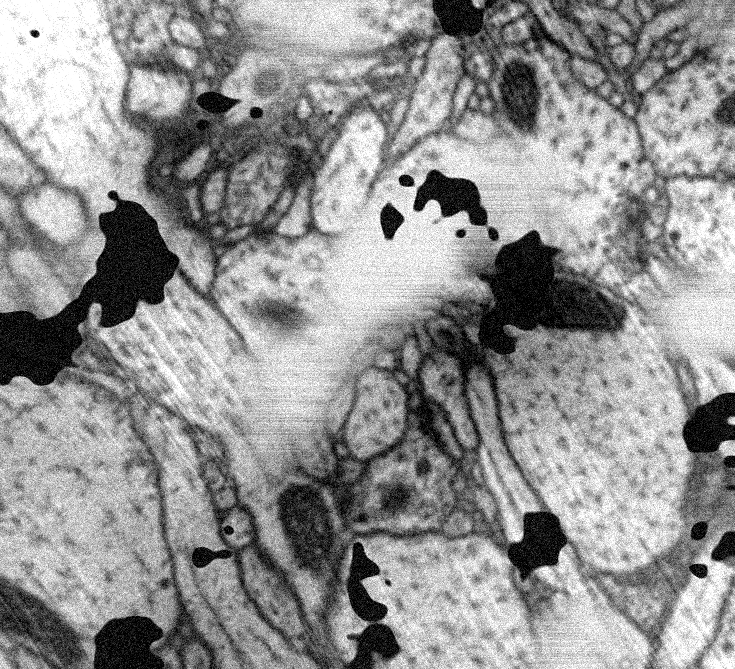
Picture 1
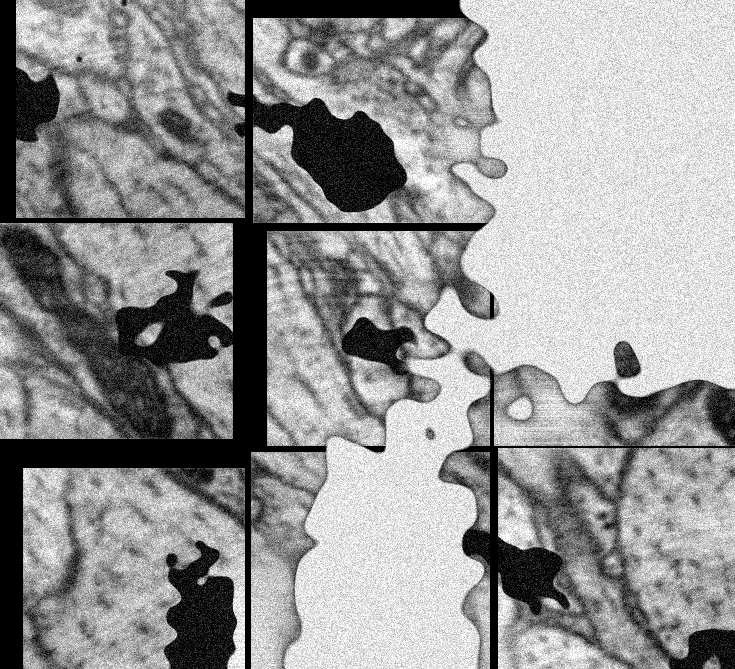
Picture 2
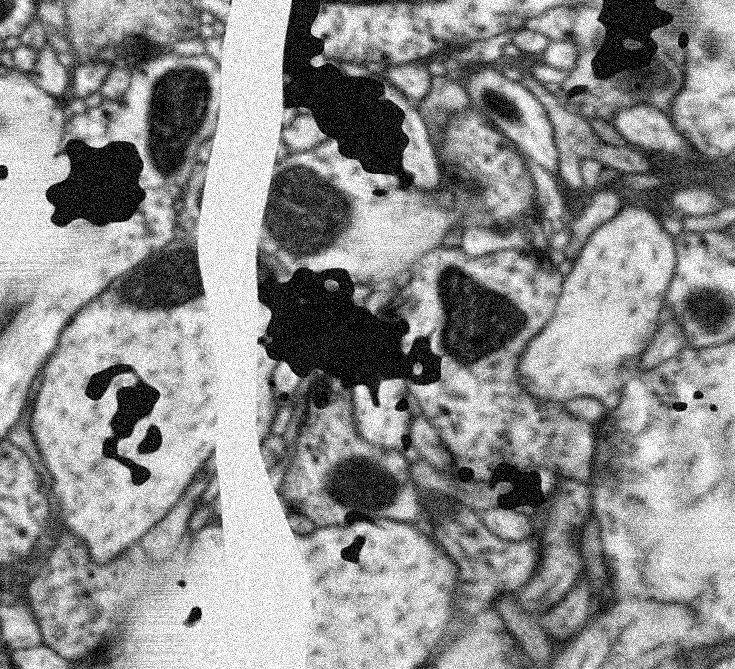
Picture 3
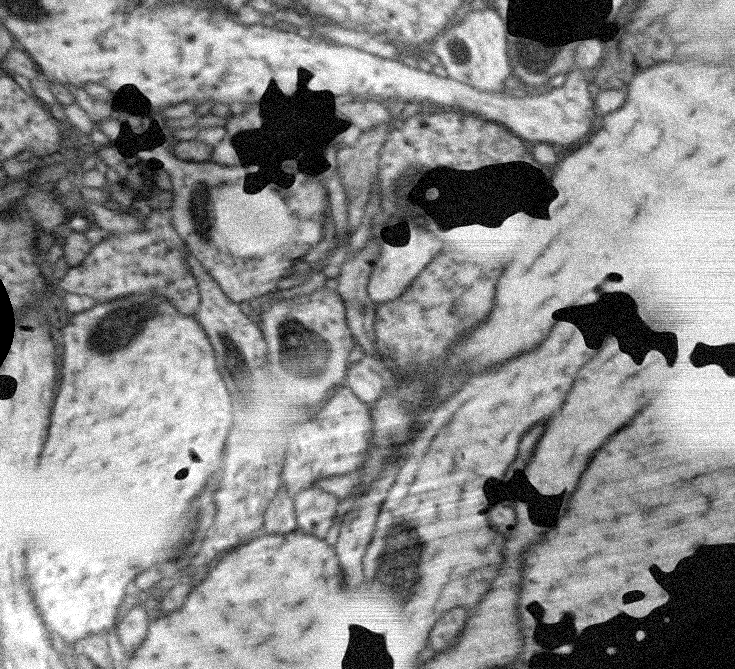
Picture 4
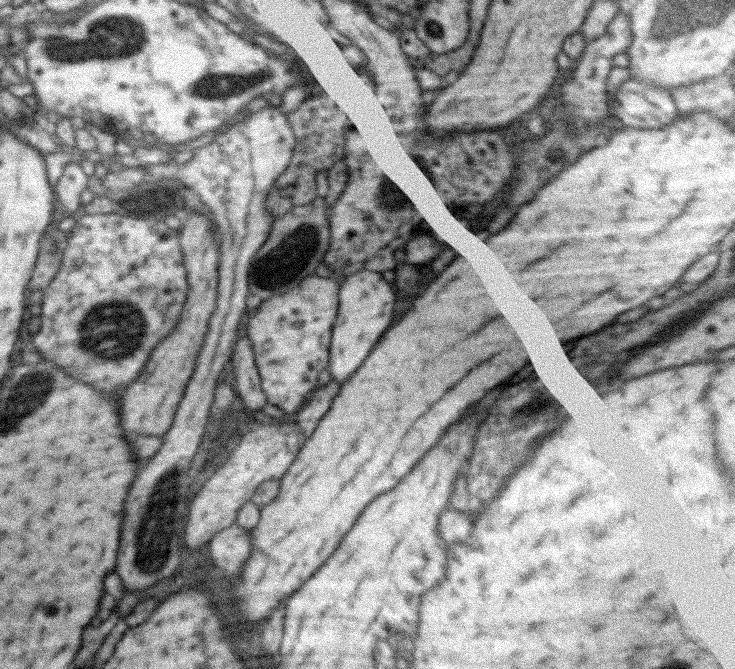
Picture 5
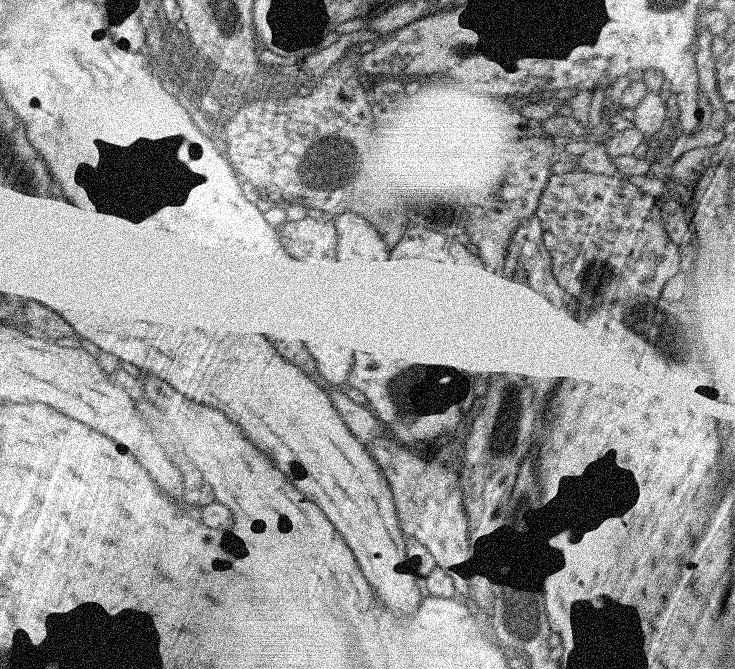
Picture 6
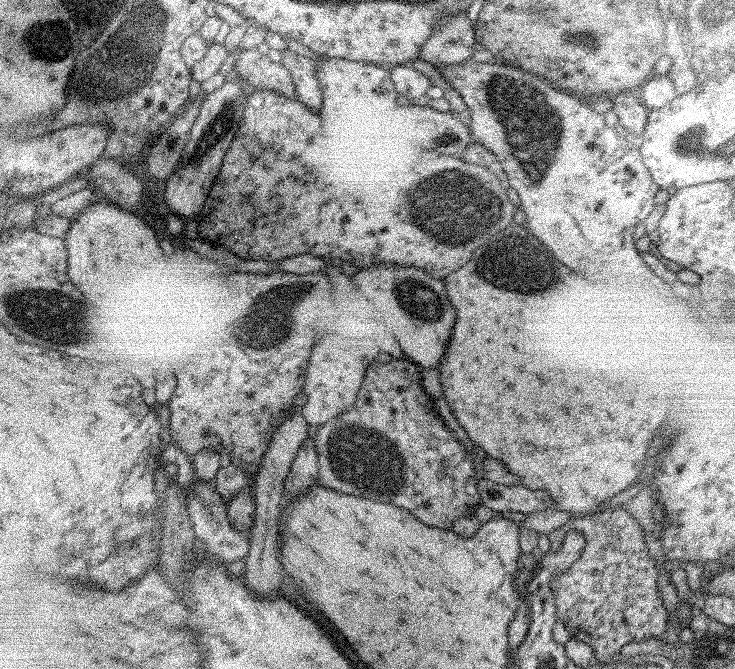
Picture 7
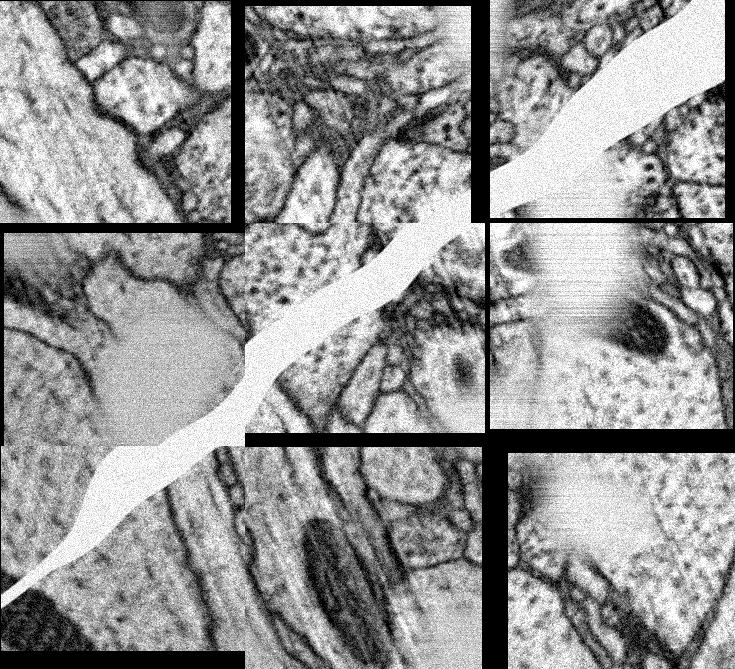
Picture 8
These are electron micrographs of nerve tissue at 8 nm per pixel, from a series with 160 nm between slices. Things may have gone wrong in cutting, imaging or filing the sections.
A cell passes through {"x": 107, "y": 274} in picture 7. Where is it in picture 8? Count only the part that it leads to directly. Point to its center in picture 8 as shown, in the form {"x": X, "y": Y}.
{"x": 317, "y": 571}

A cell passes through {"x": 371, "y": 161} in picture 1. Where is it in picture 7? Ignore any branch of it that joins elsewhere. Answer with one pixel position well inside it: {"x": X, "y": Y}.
{"x": 357, "y": 96}

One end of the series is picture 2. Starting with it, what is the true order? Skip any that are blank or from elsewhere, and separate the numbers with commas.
2, 5, 6, 4, 8, 1, 3, 7

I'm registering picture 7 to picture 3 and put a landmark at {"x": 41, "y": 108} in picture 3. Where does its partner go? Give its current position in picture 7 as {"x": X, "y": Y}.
{"x": 663, "y": 118}

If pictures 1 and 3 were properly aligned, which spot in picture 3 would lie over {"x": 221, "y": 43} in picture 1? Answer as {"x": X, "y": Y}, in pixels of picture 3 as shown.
{"x": 531, "y": 51}

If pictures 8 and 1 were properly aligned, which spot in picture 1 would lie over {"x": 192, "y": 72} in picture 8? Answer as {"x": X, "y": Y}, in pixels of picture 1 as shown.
{"x": 229, "y": 85}

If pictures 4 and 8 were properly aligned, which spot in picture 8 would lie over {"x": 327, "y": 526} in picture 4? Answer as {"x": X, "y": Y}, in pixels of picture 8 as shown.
{"x": 431, "y": 561}

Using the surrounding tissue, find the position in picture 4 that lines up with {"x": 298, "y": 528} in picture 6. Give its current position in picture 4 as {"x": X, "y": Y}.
{"x": 420, "y": 522}

